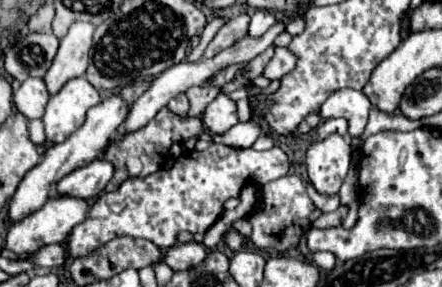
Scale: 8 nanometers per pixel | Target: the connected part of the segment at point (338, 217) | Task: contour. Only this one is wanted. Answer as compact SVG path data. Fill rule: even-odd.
M339 205L339 209L337 211L333 211L333 213L323 213L315 223L313 223L313 227L319 227L319 229L329 229L329 227L339 227L341 225L341 221L343 221L343 217L347 215L347 207L345 205Z

